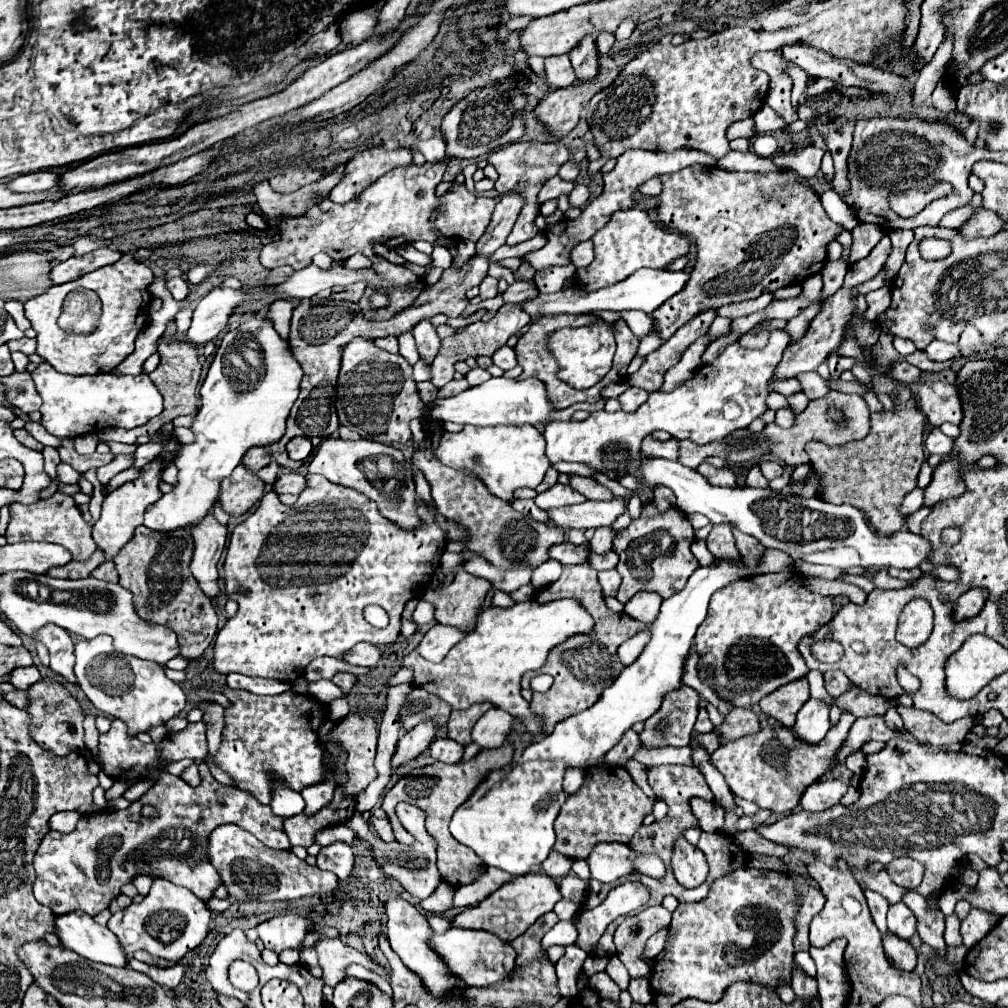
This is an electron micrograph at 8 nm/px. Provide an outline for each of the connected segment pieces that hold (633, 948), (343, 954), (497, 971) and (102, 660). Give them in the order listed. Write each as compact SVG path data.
M663 905L647 907L637 915L627 917L615 931L615 945L617 955L627 967L631 979L643 977L649 969L643 959L645 955L645 943L651 935L655 935L657 929L667 925L671 921L671 911L667 911Z
M321 937L315 943L315 951L319 953L319 963L323 967L323 979L331 987L335 987L341 979L345 979L345 967L351 963L361 963L361 965L385 975L385 971L381 967L373 965L373 961L365 953L345 945L339 937Z
M451 927L445 935L433 935L429 943L449 963L451 971L463 977L467 985L473 985L473 987L495 985L501 979L505 979L507 973L511 973L511 969L515 967L515 951L511 943L505 943L497 935L487 933L487 931Z
M111 637L79 639L75 645L75 677L89 701L101 713L123 719L131 735L147 731L153 725L163 725L173 715L179 715L187 703L185 689L167 679L159 665L115 651Z

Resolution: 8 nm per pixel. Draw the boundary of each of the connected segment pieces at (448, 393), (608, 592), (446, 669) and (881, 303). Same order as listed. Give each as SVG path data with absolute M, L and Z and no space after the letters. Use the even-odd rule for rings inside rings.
M465 378L456 381L452 380L438 391L438 398L447 398L467 390L470 387Z
M615 569L599 571L599 573L597 573L597 579L599 579L599 585L601 585L605 597L615 597L615 595L617 595L619 585L621 585L621 577L617 575Z
M559 599L545 605L533 601L517 603L513 607L489 607L485 615L479 617L473 635L457 643L443 661L433 663L413 650L401 661L401 667L413 669L411 685L421 685L423 689L439 695L451 705L453 711L469 709L475 703L493 701L497 707L507 709L513 717L525 723L527 731L533 735L541 733L541 719L529 711L529 703L521 697L521 675L525 671L539 669L547 651L567 637L593 629L591 615L577 605L575 599Z
M881 287L881 289L875 289L871 293L865 295L867 303L869 303L869 309L865 311L865 317L869 321L875 321L875 317L885 311L885 307L889 307L889 287Z

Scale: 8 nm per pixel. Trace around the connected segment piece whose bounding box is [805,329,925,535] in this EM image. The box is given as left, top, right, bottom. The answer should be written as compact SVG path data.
M881 329L879 341L867 351L871 373L871 389L875 393L885 393L893 401L893 411L871 413L871 433L864 439L844 445L825 445L821 441L809 441L805 451L811 463L823 475L823 487L819 497L827 503L849 503L865 513L877 533L893 535L907 525L907 517L899 511L907 493L917 487L919 465L925 459L923 453L923 427L925 415L917 407L917 399L909 383L889 377L893 363L899 353L891 345L893 335Z

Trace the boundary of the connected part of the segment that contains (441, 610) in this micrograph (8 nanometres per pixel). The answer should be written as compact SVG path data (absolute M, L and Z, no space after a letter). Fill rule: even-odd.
M457 571L451 585L441 591L425 591L423 597L435 605L435 619L445 625L473 627L477 603L485 599L491 589L491 581L475 577L467 571Z

